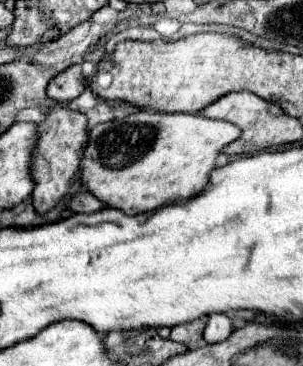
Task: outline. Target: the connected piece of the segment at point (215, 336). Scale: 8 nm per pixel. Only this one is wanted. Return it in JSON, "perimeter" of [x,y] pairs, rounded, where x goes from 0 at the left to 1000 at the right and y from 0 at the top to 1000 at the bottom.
{"perimeter":[[[690,861],[690,877],[677,888],[670,926],[677,937],[723,937],[769,910],[769,883],[749,861]]]}

